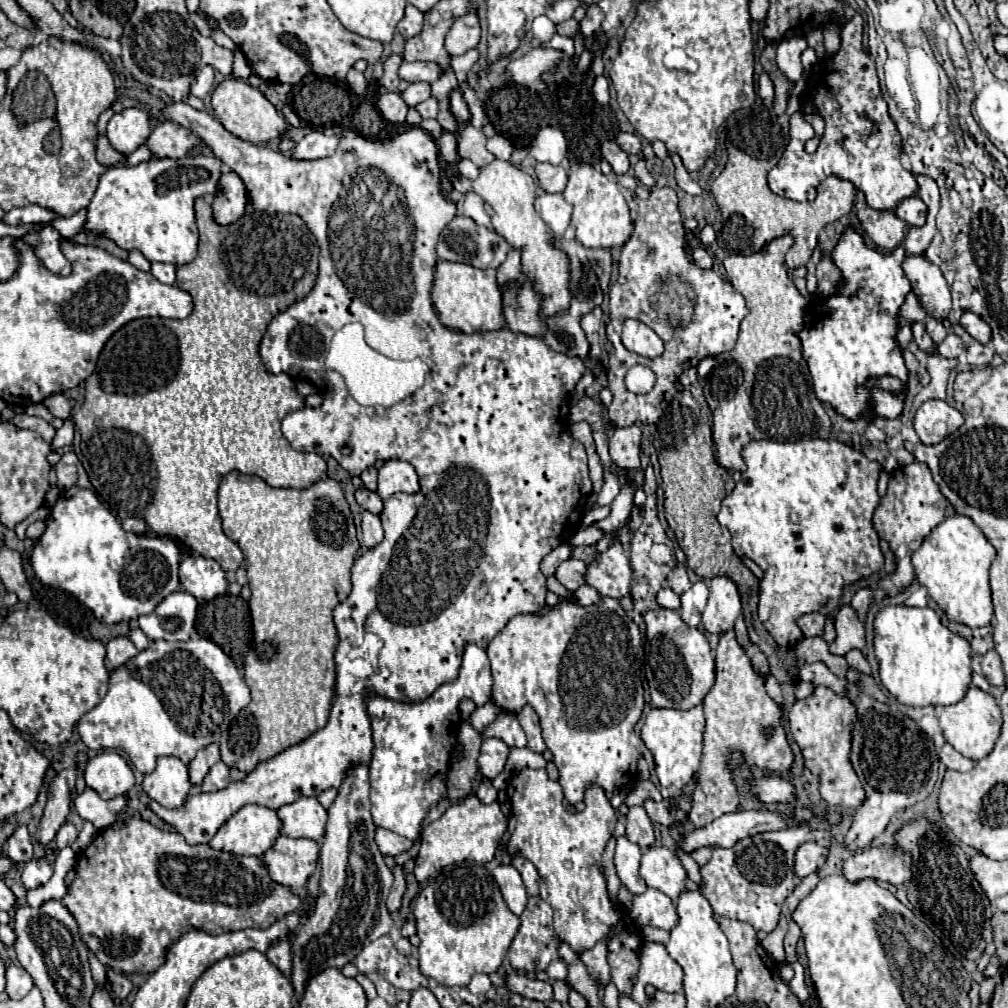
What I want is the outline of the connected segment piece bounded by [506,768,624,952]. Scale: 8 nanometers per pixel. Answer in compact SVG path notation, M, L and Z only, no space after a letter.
M544 768L520 770L508 782L506 792L512 794L512 814L516 818L516 830L506 844L508 856L522 856L536 866L541 882L539 896L554 908L556 936L576 952L592 948L624 916L608 900L600 864L604 846L616 826L614 808L604 796L604 790L598 784L590 784L584 794L584 810L568 812L560 784L548 780Z

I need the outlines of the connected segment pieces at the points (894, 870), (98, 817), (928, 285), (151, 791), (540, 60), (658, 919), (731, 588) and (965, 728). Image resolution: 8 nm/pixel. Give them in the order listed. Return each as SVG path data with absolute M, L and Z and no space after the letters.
M882 846L882 848L870 848L866 852L854 852L848 860L844 860L842 864L842 874L848 882L856 882L856 880L876 880L876 882L890 882L890 884L904 884L906 880L910 880L910 856L904 854L900 848L896 846Z
M86 788L82 794L76 794L74 806L82 820L90 820L98 830L106 830L108 826L112 826L122 818L126 800L122 796L104 800L98 792L92 792L92 788Z
M910 254L904 258L902 268L912 284L912 292L920 298L928 316L938 320L946 318L952 308L952 300L950 300L950 288L940 268L936 268L936 264L932 264L926 256L910 256Z
M174 756L156 760L156 768L142 780L142 790L150 800L162 804L164 808L182 806L190 790L186 764Z
M532 48L528 54L524 54L520 60L514 60L508 64L508 74L514 82L524 84L536 92L542 92L546 88L544 82L540 82L540 76L554 68L554 64L562 58L556 50L544 50L544 48Z
M648 888L644 894L634 896L630 914L634 924L638 926L654 926L662 930L672 930L678 922L674 902L666 894L654 888Z
M716 576L710 580L710 596L706 610L702 614L702 624L708 632L724 634L730 630L740 614L740 596L736 584L726 576Z
M970 686L966 696L952 704L952 706L936 706L936 714L940 720L940 728L944 732L944 738L948 744L952 744L962 756L970 758L970 760L982 760L984 756L988 756L988 752L992 752L998 736L1000 736L1000 728L1002 728L1002 712L1000 706L996 704L996 700L988 694L982 692L976 686Z

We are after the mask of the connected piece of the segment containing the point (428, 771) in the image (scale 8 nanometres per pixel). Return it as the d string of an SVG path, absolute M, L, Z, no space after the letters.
M468 644L462 654L462 666L460 674L454 682L446 682L436 688L432 696L428 696L422 702L402 702L402 700L390 700L378 694L368 692L366 694L366 710L372 722L372 788L370 788L370 802L372 802L372 818L378 828L396 832L398 836L404 836L408 840L416 840L422 830L422 822L426 814L438 806L442 798L448 796L448 772L452 764L452 750L456 748L456 738L460 732L460 710L458 704L462 698L474 700L476 706L482 706L490 702L490 684L492 684L492 672L490 672L490 660L486 656L486 650Z

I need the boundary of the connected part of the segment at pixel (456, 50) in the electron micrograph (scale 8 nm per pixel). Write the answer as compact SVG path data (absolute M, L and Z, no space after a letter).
M468 12L454 20L448 36L446 36L446 50L452 56L460 56L472 48L476 48L480 40L480 22L474 12Z

